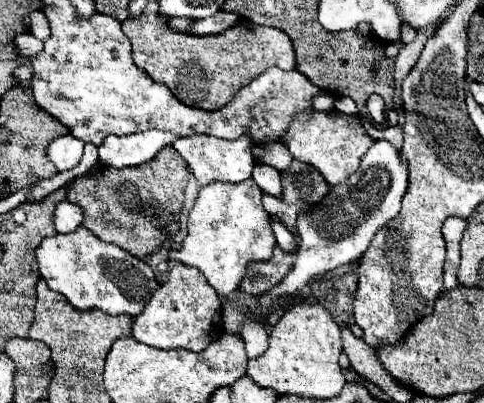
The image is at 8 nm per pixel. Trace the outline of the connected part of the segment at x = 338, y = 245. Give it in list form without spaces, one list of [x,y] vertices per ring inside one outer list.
[[[375,141],[367,155],[363,155],[359,169],[343,183],[335,185],[329,195],[309,213],[299,213],[299,249],[295,269],[279,283],[261,295],[261,311],[271,311],[279,297],[295,295],[317,275],[325,275],[341,265],[357,261],[369,247],[373,235],[401,211],[401,199],[407,189],[407,161],[401,159],[401,151],[389,141]]]

